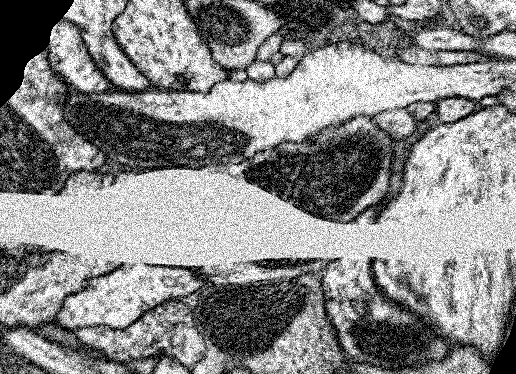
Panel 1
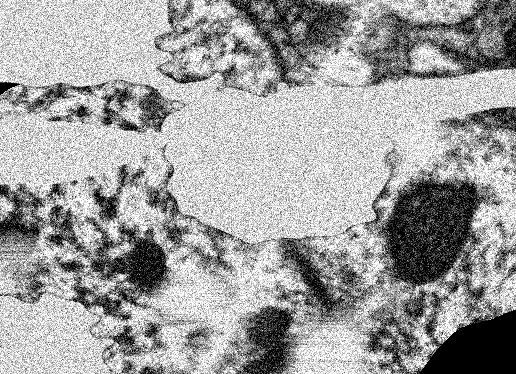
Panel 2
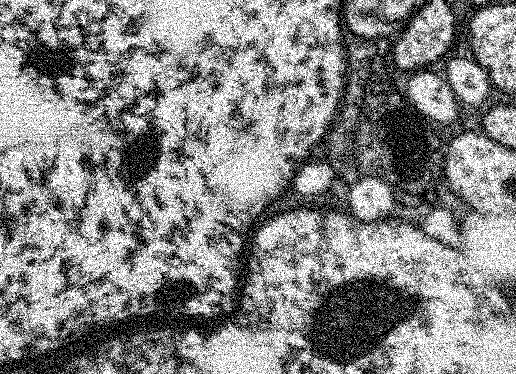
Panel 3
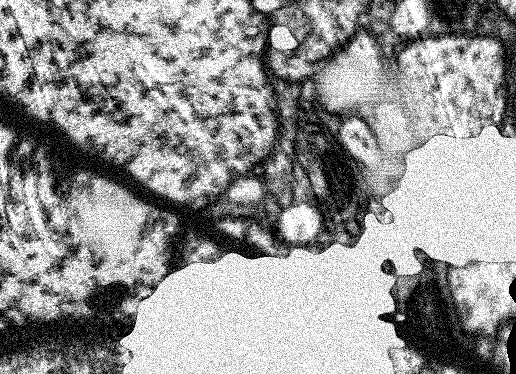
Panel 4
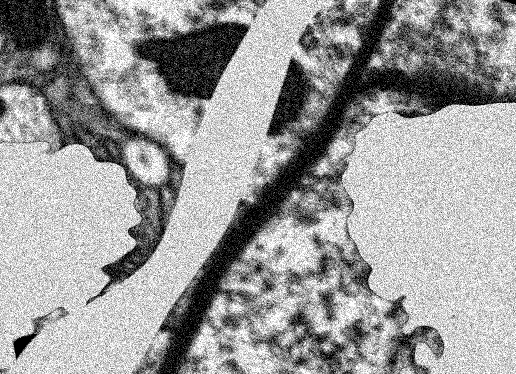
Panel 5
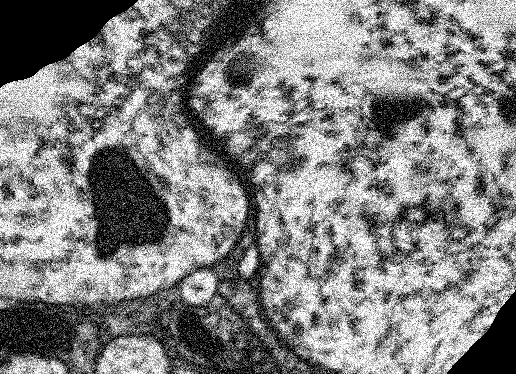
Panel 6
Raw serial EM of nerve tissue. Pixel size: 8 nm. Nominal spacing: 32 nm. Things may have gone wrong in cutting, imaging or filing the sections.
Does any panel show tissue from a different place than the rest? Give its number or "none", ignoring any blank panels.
1

